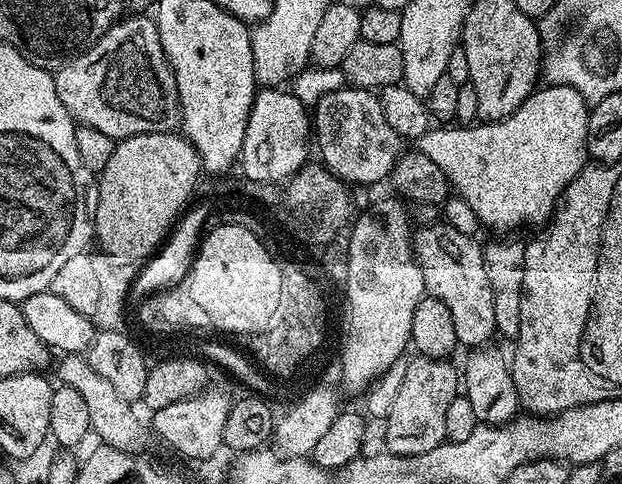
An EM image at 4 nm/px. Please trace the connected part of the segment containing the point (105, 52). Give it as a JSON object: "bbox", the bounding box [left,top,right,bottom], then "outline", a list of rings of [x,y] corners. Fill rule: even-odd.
{"bbox":[55,16,180,139],"outline":[[[151,16],[128,17],[117,20],[84,53],[55,70],[58,99],[66,107],[72,120],[102,131],[113,139],[123,139],[143,133],[170,133],[180,124],[180,96],[168,57],[158,35],[158,27]]]}

